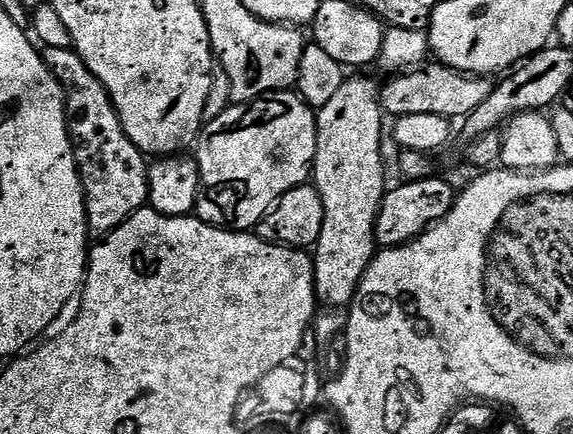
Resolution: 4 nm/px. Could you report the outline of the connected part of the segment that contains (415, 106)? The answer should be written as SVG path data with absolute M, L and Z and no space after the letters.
M436 61L426 62L408 73L397 73L386 79L389 79L383 83L383 111L386 116L435 113L450 121L464 120L472 111L479 109L479 105L491 97L495 86L492 78L467 75Z

